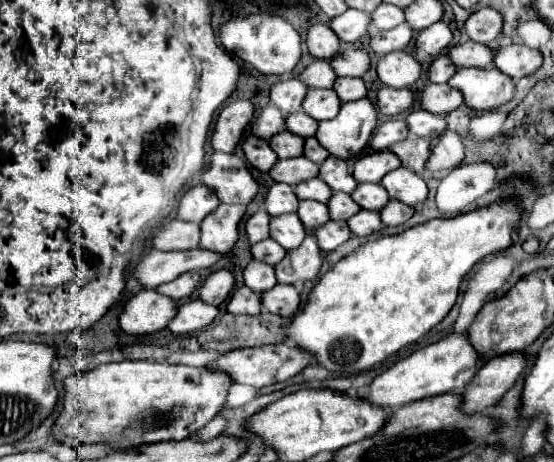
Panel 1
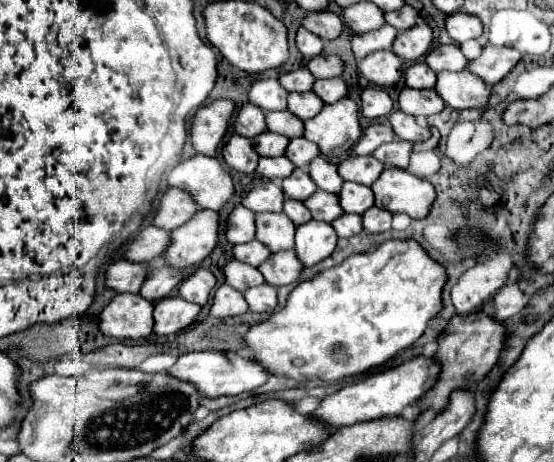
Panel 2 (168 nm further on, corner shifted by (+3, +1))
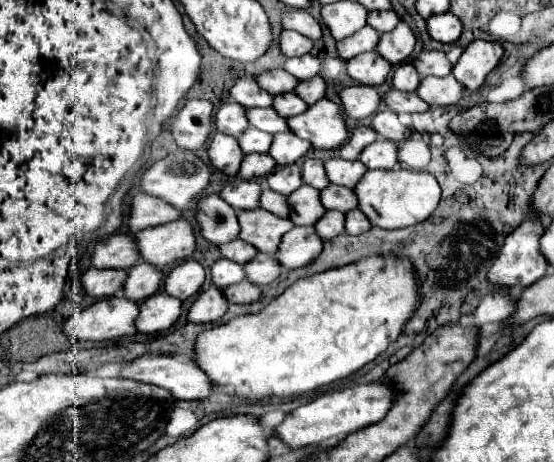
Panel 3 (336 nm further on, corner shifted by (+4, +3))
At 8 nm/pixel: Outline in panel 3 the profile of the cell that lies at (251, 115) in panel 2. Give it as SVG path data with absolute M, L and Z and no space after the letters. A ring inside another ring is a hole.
M231 101L223 103L219 107L219 113L215 113L215 117L213 117L213 125L217 131L237 139L249 127L247 117L245 117L245 107L231 103Z

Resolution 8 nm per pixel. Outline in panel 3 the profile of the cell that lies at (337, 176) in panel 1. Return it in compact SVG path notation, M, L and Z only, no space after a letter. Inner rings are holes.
M305 159L303 165L301 165L301 177L303 177L303 181L307 185L311 185L311 187L315 187L319 191L329 185L323 161L319 161L319 159Z

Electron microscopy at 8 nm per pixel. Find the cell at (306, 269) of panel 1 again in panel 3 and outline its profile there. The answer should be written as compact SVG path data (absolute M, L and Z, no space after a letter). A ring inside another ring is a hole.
M257 253L257 257L253 257L253 261L243 265L243 269L245 269L245 279L259 287L273 283L281 273L281 265L277 263L277 259L267 257L265 253Z

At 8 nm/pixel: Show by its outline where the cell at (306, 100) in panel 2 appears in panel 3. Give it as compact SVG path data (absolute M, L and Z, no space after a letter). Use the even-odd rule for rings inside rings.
M293 91L291 93L283 93L283 95L275 95L273 97L273 105L271 105L281 117L293 117L303 113L309 105L305 101L301 101Z

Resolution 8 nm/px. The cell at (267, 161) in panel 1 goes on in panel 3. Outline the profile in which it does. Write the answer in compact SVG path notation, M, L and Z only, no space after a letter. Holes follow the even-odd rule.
M215 133L211 143L209 143L209 149L207 149L207 155L209 155L209 161L215 169L223 171L225 175L235 175L239 171L239 165L241 165L241 147L237 143L237 139L229 137L229 135L223 135L223 133Z

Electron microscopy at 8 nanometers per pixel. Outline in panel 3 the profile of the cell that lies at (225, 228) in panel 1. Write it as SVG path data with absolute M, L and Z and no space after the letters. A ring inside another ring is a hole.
M185 219L137 231L133 237L139 257L159 269L173 267L195 251L195 233L191 223Z

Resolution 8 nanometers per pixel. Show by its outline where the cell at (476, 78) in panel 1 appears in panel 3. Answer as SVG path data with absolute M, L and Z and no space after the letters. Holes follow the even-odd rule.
M447 75L421 79L415 93L429 105L457 105L465 89L455 81L453 75Z

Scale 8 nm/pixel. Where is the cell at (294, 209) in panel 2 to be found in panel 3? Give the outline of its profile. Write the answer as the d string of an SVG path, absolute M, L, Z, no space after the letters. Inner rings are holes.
M263 189L261 193L261 207L271 211L277 217L289 217L289 205L287 205L287 197L273 193L271 189Z

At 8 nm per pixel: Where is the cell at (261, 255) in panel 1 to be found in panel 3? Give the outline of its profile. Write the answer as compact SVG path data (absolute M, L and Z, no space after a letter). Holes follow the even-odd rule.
M235 239L235 241L221 245L219 253L229 261L237 261L239 265L245 265L247 261L251 261L257 255L257 249L245 241L241 241L241 239Z

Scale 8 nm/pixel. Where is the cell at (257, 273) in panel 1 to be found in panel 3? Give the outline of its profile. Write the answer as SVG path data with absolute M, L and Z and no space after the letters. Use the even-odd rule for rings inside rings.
M217 259L211 267L211 279L213 279L215 287L223 289L223 287L229 287L229 285L235 285L235 283L243 281L245 273L243 273L243 267L237 265L235 261Z

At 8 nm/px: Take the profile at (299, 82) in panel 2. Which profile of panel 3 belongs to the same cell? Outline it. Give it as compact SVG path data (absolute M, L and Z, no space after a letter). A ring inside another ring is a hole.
M273 69L273 71L263 71L255 77L255 81L261 85L261 89L265 89L271 95L279 95L279 93L287 93L293 91L295 85L299 83L293 75L289 75L287 71L281 69Z

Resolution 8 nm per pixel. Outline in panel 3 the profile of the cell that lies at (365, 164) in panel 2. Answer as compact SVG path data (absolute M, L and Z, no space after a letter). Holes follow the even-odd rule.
M335 157L335 159L325 161L325 171L333 185L345 185L353 189L367 169L365 165L361 165L361 161L345 161L345 159Z

